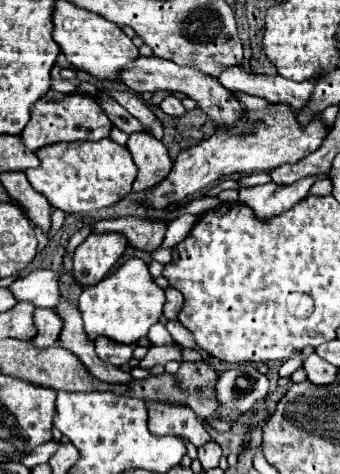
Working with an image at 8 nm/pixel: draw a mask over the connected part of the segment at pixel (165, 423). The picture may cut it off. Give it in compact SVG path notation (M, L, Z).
M146 402L148 410L148 430L154 436L178 436L192 442L196 448L210 442L210 434L204 430L196 414L184 406Z

